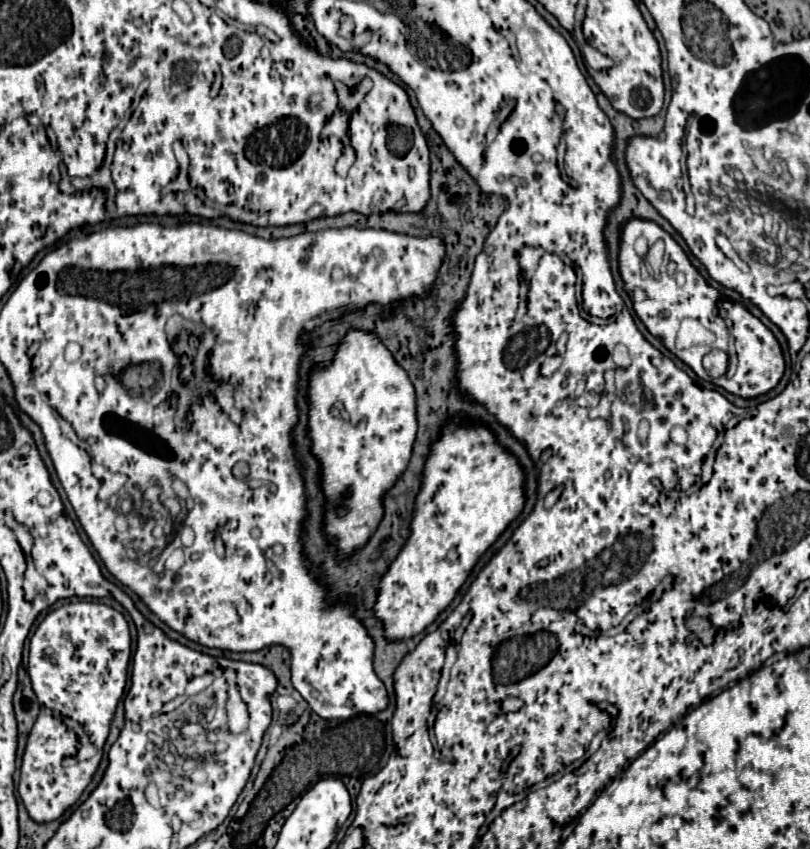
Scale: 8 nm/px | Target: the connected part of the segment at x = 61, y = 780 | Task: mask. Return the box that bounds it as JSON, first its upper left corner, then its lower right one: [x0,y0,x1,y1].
[18,709,102,823]

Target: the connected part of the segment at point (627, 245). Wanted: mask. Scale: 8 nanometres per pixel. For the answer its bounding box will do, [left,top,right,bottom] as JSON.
[620,217,726,381]

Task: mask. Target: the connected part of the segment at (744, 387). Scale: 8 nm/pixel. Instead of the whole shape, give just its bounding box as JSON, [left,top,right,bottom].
[714,301,784,399]

